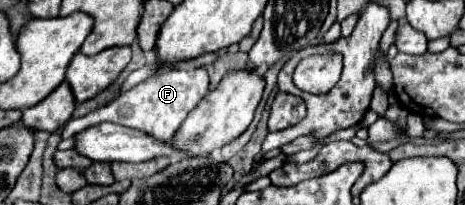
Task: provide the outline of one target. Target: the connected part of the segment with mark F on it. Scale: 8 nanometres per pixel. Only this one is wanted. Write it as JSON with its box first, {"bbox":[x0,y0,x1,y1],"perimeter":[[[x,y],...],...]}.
{"bbox":[62,68,208,142],"perimeter":[[[204,68],[196,70],[168,70],[168,72],[158,72],[150,76],[148,80],[140,82],[138,86],[130,88],[128,92],[122,92],[116,100],[110,104],[82,116],[82,118],[72,118],[64,128],[62,128],[62,138],[72,138],[74,134],[86,130],[88,126],[100,124],[100,122],[114,122],[122,124],[126,128],[136,128],[160,142],[168,142],[182,120],[186,120],[188,112],[192,112],[198,102],[206,96],[208,92],[208,74]]]}

